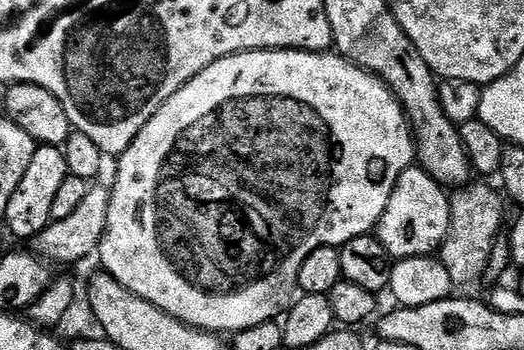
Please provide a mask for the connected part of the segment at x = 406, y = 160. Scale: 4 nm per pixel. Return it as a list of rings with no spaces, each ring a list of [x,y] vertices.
[[[249,50],[216,60],[191,82],[184,84],[184,88],[180,88],[180,92],[169,98],[160,112],[144,124],[136,140],[132,140],[117,162],[118,175],[114,178],[108,204],[108,228],[97,249],[97,253],[102,254],[101,269],[124,288],[186,326],[211,332],[237,332],[256,324],[273,322],[287,309],[298,290],[300,264],[304,264],[316,248],[341,248],[348,240],[356,240],[356,236],[369,234],[377,227],[384,216],[384,208],[388,208],[396,180],[415,165],[416,143],[406,111],[397,96],[377,76],[352,64],[341,54],[308,50]]]

